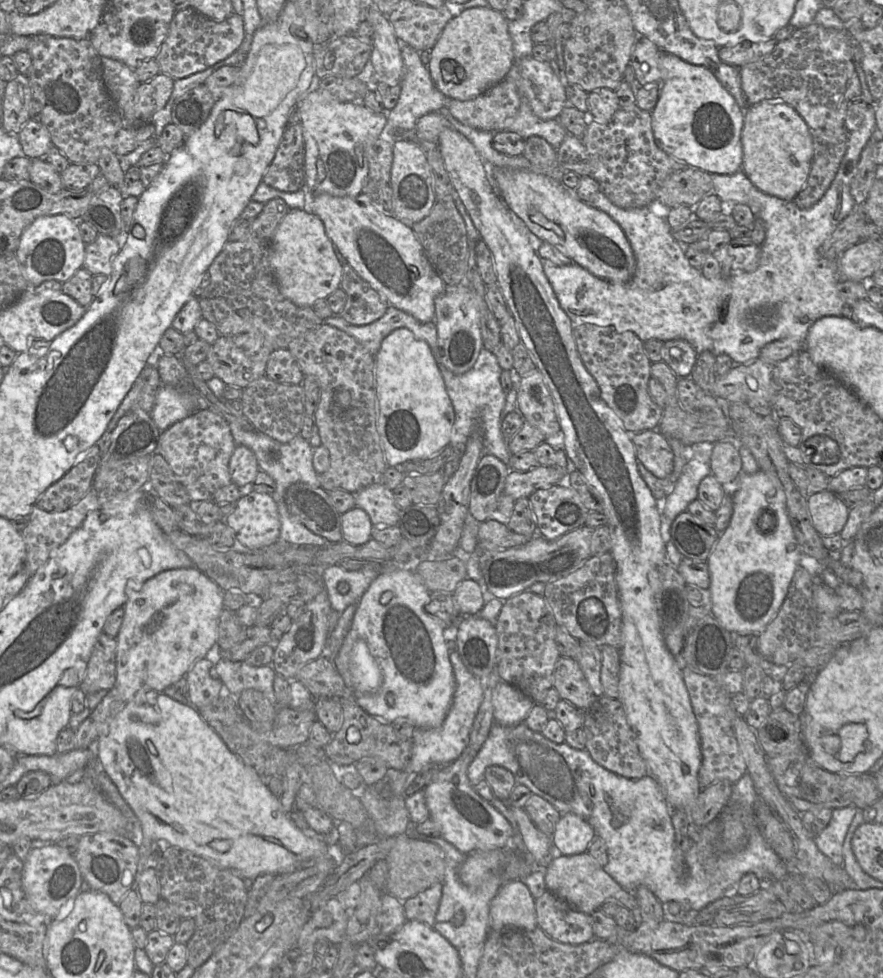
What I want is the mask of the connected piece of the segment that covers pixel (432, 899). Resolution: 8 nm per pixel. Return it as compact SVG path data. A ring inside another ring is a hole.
M438 882L403 901L406 920L417 920L434 927L442 897L443 882Z

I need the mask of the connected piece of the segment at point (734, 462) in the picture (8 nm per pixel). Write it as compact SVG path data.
M733 440L714 443L711 454L711 474L722 485L733 481L740 473L742 460L738 445Z

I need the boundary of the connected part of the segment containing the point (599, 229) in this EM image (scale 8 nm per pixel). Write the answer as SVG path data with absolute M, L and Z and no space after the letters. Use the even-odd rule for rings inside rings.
M489 168L501 198L541 241L557 246L573 262L606 281L628 283L636 269L631 245L607 213L580 200L562 181L529 170Z

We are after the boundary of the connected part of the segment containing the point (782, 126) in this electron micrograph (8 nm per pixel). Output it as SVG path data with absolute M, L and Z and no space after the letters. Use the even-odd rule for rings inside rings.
M762 101L744 112L742 170L761 192L793 201L805 186L813 156L813 138L803 118L783 101Z

